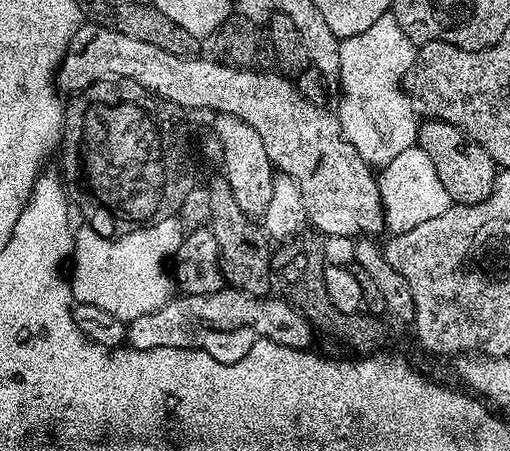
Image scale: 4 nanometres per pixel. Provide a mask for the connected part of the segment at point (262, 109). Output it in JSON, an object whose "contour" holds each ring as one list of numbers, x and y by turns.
{"contour":[[91,30,85,33,77,50,68,57,68,63,64,65,63,84,68,87,82,87,105,72,116,71,116,74,132,75,132,78,139,79,141,83,159,88,160,92,165,92,172,99,179,99,181,103,209,104,213,112,236,115,250,124,258,133,258,137,262,137,262,145,266,145,268,160,273,168,279,174,281,171,282,174,289,175,296,182,296,187,300,190,300,199,304,202,304,211,321,236,379,236,379,231,384,231,386,226,377,176,370,164,360,156,358,149,354,149,354,145,346,141,339,118,333,112,331,115,330,112,323,111,323,106,311,103,293,80,291,83,272,71,256,70,249,69,247,73,241,74,214,67,210,63,185,62,165,55,163,51,158,51,154,47,144,46,144,41,138,43,137,38,126,39,122,33,113,35,109,31]]}

